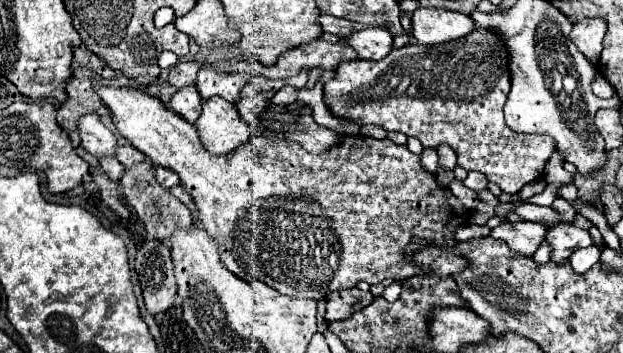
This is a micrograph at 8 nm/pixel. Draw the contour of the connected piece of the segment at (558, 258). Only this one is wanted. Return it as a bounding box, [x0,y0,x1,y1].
[546,224,592,264]

